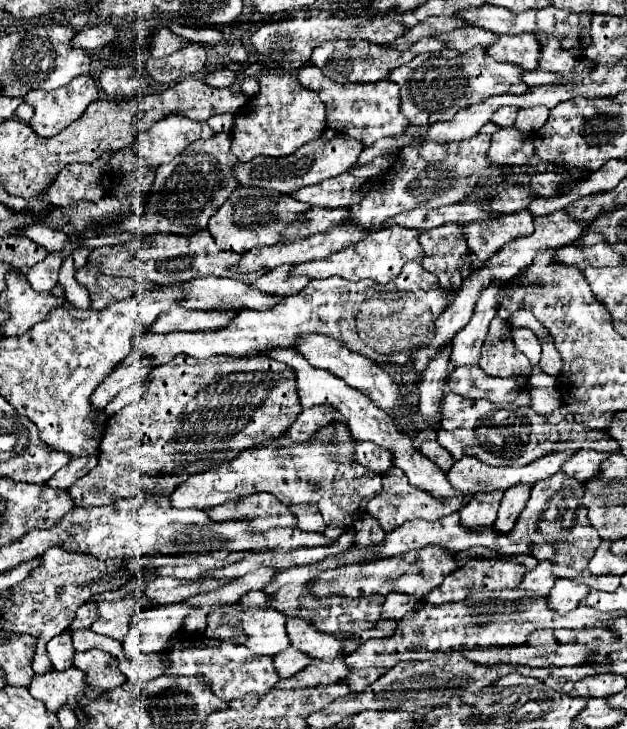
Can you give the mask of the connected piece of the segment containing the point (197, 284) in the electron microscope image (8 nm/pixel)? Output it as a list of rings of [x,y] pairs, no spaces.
[[[214,275],[192,279],[188,283],[182,283],[182,287],[188,287],[188,299],[184,299],[182,307],[204,309],[204,311],[216,309],[218,305],[240,305],[256,311],[268,311],[284,299],[254,289],[248,283],[234,279],[220,279]]]

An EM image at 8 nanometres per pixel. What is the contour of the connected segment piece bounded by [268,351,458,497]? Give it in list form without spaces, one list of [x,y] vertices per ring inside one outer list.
[[[270,351],[268,357],[288,363],[294,371],[296,371],[296,385],[298,385],[298,395],[300,395],[300,405],[304,409],[316,407],[316,405],[332,405],[336,407],[342,417],[346,419],[350,433],[356,441],[372,441],[384,449],[388,449],[394,457],[394,465],[400,467],[404,471],[404,475],[408,477],[408,481],[424,491],[432,491],[432,495],[438,497],[452,497],[458,495],[458,491],[446,481],[446,475],[442,473],[440,467],[436,467],[436,463],[432,463],[430,459],[426,459],[424,455],[420,455],[420,451],[416,451],[412,447],[412,439],[404,433],[400,433],[394,425],[394,421],[380,409],[376,409],[376,405],[360,391],[356,391],[354,387],[348,387],[342,379],[336,379],[336,375],[316,369],[312,365],[308,365],[308,361],[298,353],[298,351]]]

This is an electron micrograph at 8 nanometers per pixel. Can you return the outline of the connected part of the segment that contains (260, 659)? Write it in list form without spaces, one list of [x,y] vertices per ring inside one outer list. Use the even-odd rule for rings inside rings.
[[[200,639],[200,643],[192,641],[188,647],[172,649],[168,657],[172,665],[166,671],[166,675],[204,675],[206,681],[212,685],[212,691],[228,701],[234,697],[242,697],[246,693],[268,693],[280,681],[272,659],[268,655],[256,655],[244,645]]]

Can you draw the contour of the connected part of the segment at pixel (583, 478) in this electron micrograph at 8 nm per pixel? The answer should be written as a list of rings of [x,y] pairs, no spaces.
[[[578,451],[572,459],[568,459],[562,467],[562,471],[574,479],[578,479],[580,483],[588,483],[590,479],[598,477],[600,473],[600,463],[604,459],[608,459],[610,453],[602,453],[602,451]]]

